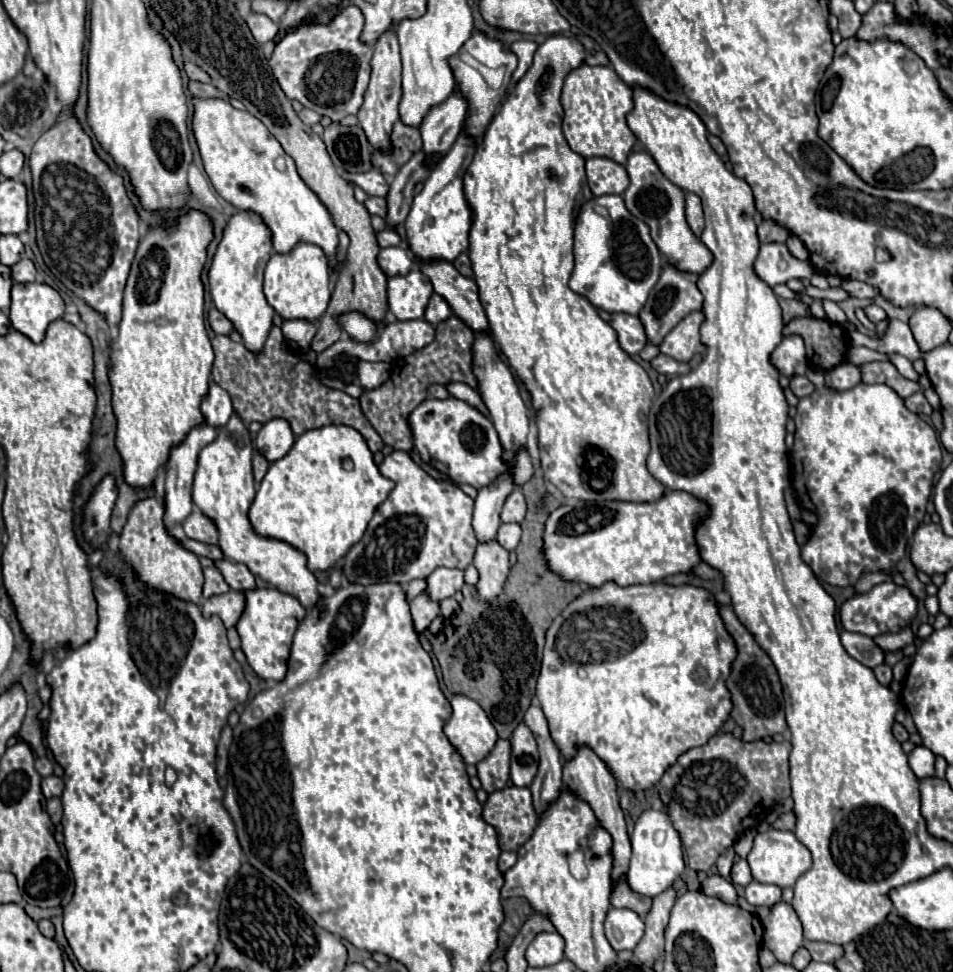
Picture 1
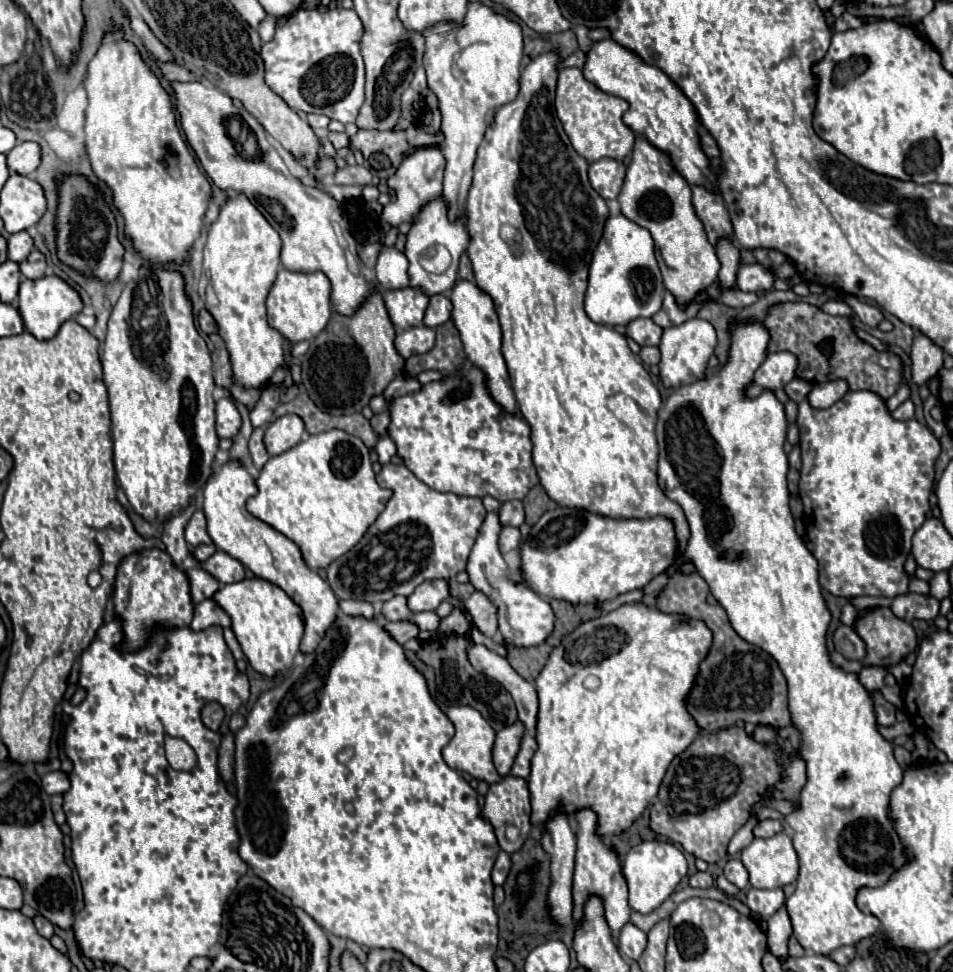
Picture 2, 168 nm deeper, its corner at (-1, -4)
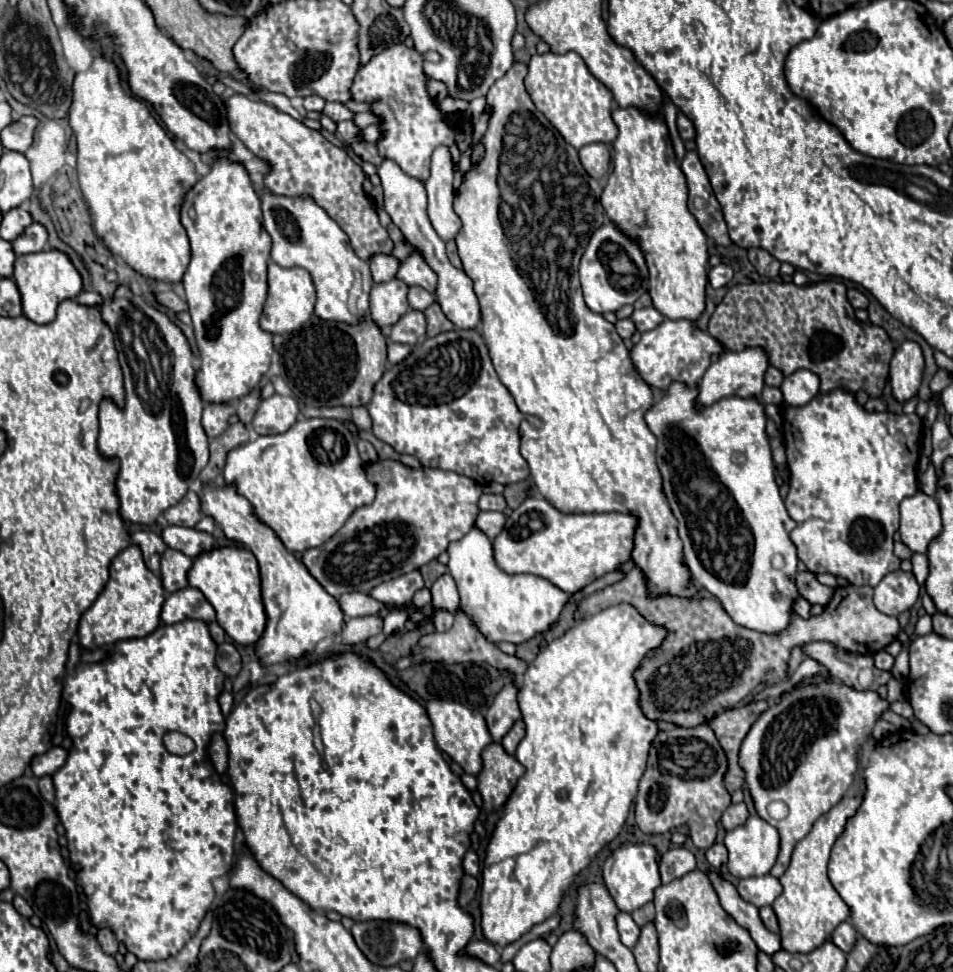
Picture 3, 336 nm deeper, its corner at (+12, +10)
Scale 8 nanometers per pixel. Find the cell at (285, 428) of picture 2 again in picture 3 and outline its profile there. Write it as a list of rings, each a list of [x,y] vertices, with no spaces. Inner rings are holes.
[[[273,394],[259,404],[251,426],[257,434],[281,434],[297,422],[297,416],[299,406],[295,398]]]

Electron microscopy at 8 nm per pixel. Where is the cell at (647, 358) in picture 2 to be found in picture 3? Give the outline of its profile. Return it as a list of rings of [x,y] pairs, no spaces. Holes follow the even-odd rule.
[[[623,318],[623,320],[615,322],[615,330],[621,338],[631,338],[635,332],[635,324],[631,322],[631,318]]]

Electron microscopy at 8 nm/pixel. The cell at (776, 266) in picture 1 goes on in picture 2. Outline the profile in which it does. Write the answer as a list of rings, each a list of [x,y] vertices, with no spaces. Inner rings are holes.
[[[760,262],[754,264],[744,264],[738,272],[738,288],[742,292],[762,292],[762,290],[772,290],[774,288],[774,268],[764,266]]]

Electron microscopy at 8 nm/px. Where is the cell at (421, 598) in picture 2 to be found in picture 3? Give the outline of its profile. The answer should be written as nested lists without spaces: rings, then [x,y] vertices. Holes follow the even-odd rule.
[[[415,570],[415,572],[409,572],[409,574],[403,574],[401,578],[393,578],[389,582],[383,582],[379,586],[375,586],[369,596],[377,598],[377,602],[383,602],[383,604],[405,604],[405,602],[411,602],[413,594],[423,588],[423,578],[421,574]]]

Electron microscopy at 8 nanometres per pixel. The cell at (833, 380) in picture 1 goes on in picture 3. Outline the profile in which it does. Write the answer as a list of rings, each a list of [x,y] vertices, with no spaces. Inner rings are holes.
[[[797,370],[783,380],[781,392],[787,406],[805,406],[819,392],[819,378],[809,370]]]

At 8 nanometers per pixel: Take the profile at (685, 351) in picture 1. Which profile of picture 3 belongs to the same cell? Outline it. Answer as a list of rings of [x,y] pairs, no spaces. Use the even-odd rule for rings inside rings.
[[[665,318],[663,324],[655,330],[643,332],[641,340],[631,348],[629,358],[635,366],[635,372],[645,384],[659,390],[667,390],[673,382],[683,382],[685,386],[695,388],[703,378],[705,370],[709,368],[711,356],[721,352],[725,352],[725,346],[707,332],[701,332],[693,322]]]

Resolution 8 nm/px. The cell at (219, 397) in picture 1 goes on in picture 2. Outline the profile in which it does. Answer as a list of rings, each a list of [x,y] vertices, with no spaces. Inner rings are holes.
[[[230,398],[216,402],[216,432],[220,438],[232,438],[240,428],[240,412]]]

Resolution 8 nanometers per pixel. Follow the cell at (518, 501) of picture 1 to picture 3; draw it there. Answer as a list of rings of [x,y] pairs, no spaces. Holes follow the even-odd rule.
[[[483,494],[479,498],[479,508],[481,510],[497,510],[497,512],[503,512],[505,498],[501,494]]]

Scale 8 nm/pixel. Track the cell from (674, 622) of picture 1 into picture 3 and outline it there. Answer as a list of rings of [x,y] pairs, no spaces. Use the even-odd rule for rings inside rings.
[[[617,604],[617,606],[601,610],[599,614],[591,616],[591,618],[581,620],[579,624],[569,628],[561,638],[555,638],[551,644],[547,644],[547,648],[543,648],[537,654],[537,658],[529,664],[529,670],[523,674],[523,680],[519,684],[519,708],[521,708],[521,714],[523,714],[523,720],[527,726],[527,734],[521,740],[521,744],[517,746],[515,758],[525,766],[525,774],[517,780],[511,796],[503,804],[503,816],[497,820],[495,830],[489,838],[489,844],[485,850],[485,860],[483,860],[483,870],[481,870],[481,900],[479,900],[481,930],[483,930],[485,940],[489,940],[493,946],[505,948],[507,944],[511,944],[511,942],[519,940],[523,934],[527,934],[535,924],[541,924],[551,914],[555,914],[567,888],[573,884],[577,874],[583,868],[587,868],[591,860],[595,860],[595,856],[603,850],[605,844],[609,844],[611,840],[615,840],[619,836],[619,832],[629,816],[631,802],[637,794],[637,784],[645,772],[649,746],[659,732],[657,722],[649,722],[641,714],[641,708],[637,706],[637,686],[633,682],[633,670],[637,668],[637,662],[641,662],[641,658],[645,658],[645,650],[651,650],[653,646],[657,646],[657,642],[661,642],[661,630],[657,630],[657,626],[653,626],[651,622],[645,622],[645,618],[641,618],[641,614],[637,614],[637,610],[633,610],[633,606]]]

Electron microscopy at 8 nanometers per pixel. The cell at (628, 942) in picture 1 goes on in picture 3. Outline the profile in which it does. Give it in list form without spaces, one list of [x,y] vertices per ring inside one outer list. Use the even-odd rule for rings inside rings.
[[[619,912],[617,914],[617,930],[619,930],[621,942],[627,948],[633,948],[637,944],[639,934],[641,934],[641,928],[635,924],[635,920],[631,918],[631,914],[627,914],[627,912]]]

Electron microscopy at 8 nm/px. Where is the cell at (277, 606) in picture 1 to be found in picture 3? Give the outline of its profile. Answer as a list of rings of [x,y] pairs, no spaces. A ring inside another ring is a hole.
[[[219,546],[193,558],[187,574],[189,586],[199,588],[217,612],[217,624],[239,644],[255,644],[265,630],[265,608],[261,602],[261,578],[255,556],[247,548]]]

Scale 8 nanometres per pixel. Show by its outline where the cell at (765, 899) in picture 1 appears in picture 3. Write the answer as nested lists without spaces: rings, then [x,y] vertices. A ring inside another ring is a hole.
[[[765,874],[765,876],[759,876],[759,878],[739,880],[737,890],[739,890],[743,900],[761,908],[761,906],[773,904],[773,900],[781,894],[781,882],[775,876]]]

